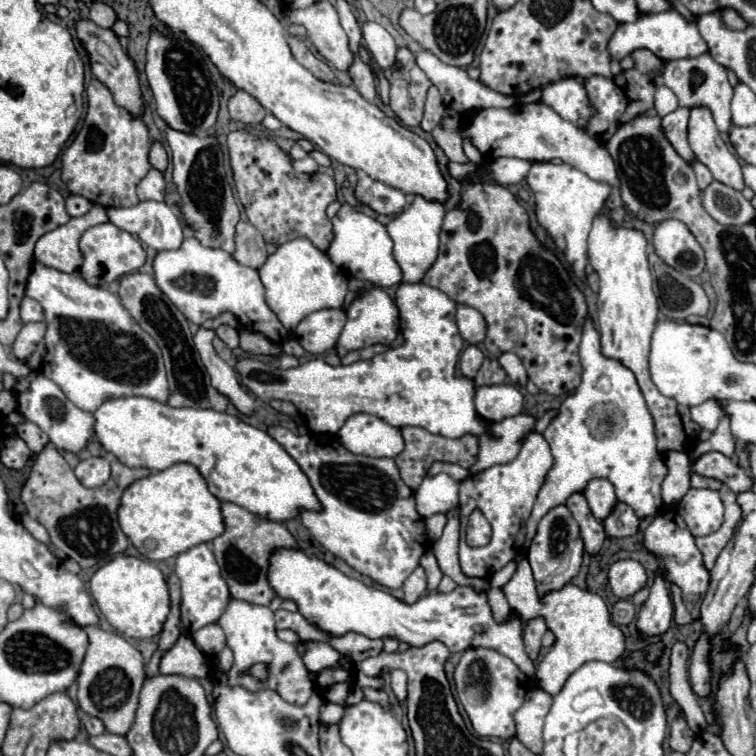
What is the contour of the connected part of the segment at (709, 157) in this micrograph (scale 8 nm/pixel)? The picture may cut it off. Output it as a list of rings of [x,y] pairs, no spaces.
[[[698,107],[690,111],[690,125],[688,125],[688,141],[696,157],[712,171],[712,177],[728,187],[738,191],[744,189],[742,167],[740,161],[730,153],[724,145],[712,113],[706,107]]]

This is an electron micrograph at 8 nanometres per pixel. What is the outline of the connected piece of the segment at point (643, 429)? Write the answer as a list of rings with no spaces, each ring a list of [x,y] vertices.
[[[590,317],[582,329],[580,363],[584,369],[582,383],[562,401],[560,415],[544,431],[544,439],[550,443],[554,455],[554,465],[540,487],[536,505],[528,519],[528,541],[536,535],[538,521],[544,513],[556,505],[564,505],[572,493],[584,491],[590,479],[608,479],[616,489],[618,501],[628,503],[638,517],[656,515],[662,503],[660,483],[666,475],[666,465],[656,449],[654,419],[634,373],[620,361],[602,355],[600,333]]]

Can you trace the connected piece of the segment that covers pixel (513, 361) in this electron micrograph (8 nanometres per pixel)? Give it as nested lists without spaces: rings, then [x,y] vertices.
[[[504,353],[504,355],[500,355],[500,365],[502,365],[502,369],[506,371],[506,375],[510,377],[510,381],[512,381],[514,385],[524,387],[524,385],[528,383],[526,369],[524,369],[522,361],[520,361],[514,353]]]

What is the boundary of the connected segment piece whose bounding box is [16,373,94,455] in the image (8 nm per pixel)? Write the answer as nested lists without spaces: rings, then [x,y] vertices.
[[[30,373],[26,379],[22,379],[18,383],[16,395],[18,395],[20,413],[28,421],[38,425],[50,437],[50,443],[56,449],[64,449],[64,451],[70,451],[70,453],[78,455],[80,451],[84,451],[88,447],[88,441],[94,437],[94,417],[92,417],[92,413],[86,413],[86,411],[78,409],[62,393],[62,389],[54,381],[46,379],[40,373]]]

